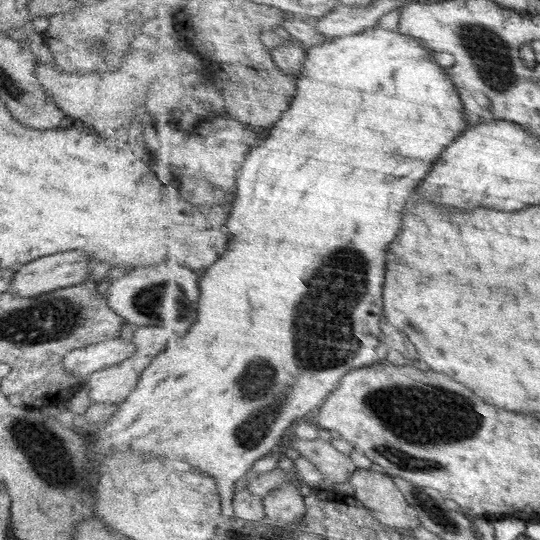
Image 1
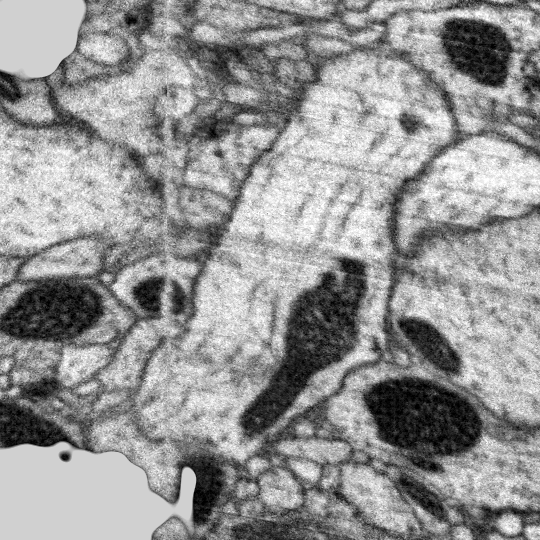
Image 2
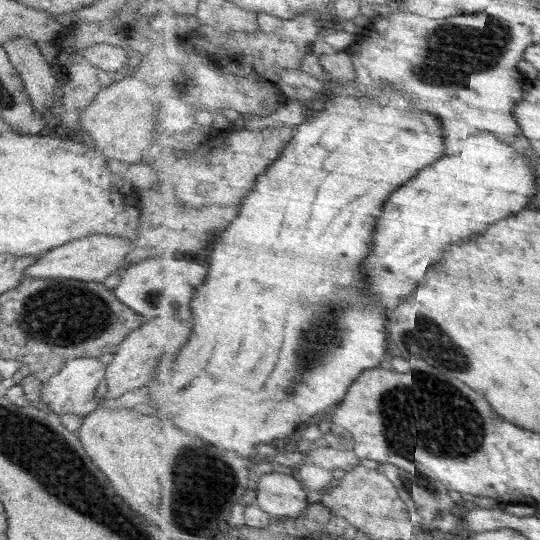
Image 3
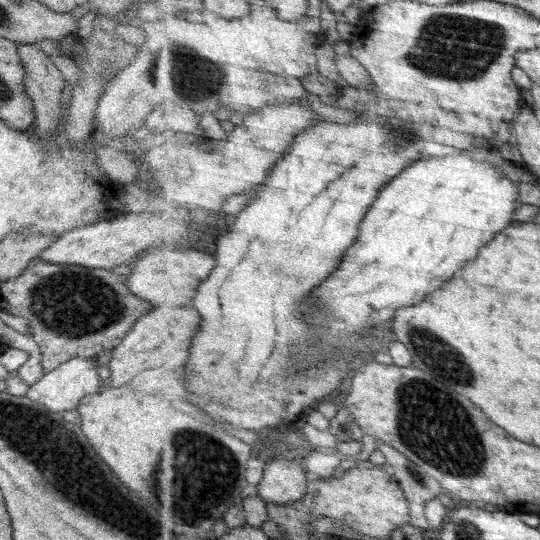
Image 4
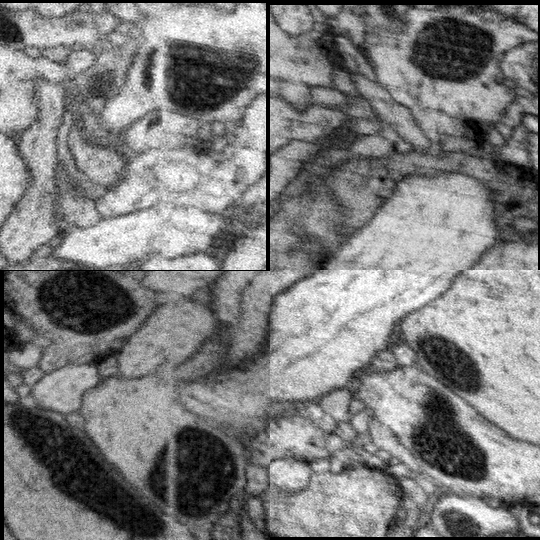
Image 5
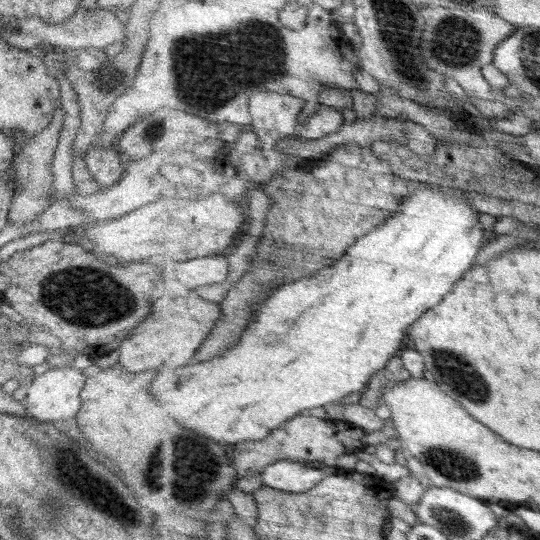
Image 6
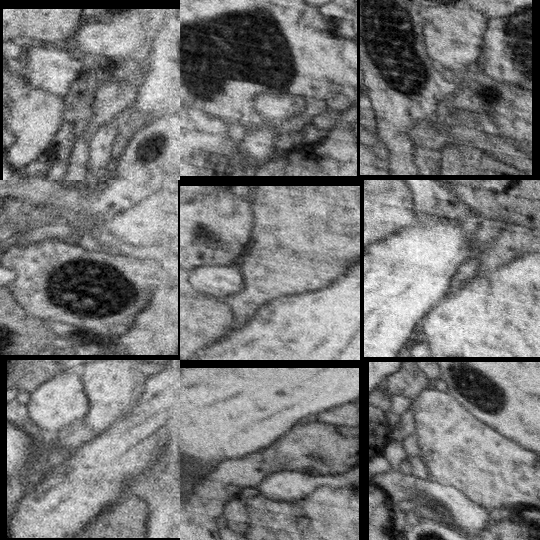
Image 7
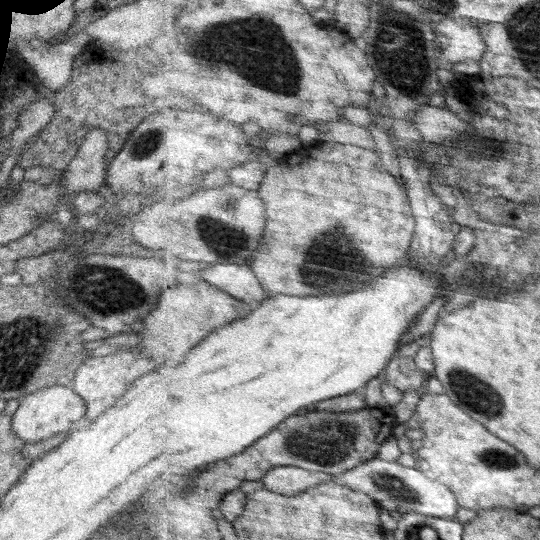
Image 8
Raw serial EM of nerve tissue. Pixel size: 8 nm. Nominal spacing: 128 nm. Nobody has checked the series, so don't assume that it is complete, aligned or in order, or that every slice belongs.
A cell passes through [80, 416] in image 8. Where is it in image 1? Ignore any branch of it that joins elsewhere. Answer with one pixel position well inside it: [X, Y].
[80, 363]

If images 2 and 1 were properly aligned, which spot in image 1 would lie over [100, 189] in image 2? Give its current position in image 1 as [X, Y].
[104, 192]

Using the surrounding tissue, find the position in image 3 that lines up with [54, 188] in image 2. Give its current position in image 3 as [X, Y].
[53, 196]

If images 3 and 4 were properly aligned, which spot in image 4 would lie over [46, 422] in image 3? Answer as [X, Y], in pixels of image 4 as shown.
[47, 414]

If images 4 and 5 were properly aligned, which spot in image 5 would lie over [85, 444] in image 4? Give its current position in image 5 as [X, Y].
[89, 444]

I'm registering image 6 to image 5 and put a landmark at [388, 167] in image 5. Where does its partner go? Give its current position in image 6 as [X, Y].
[390, 162]

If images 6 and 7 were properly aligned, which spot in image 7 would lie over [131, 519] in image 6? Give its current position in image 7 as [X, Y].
[138, 516]

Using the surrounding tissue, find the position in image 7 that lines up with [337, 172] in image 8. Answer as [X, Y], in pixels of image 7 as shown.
[333, 167]

